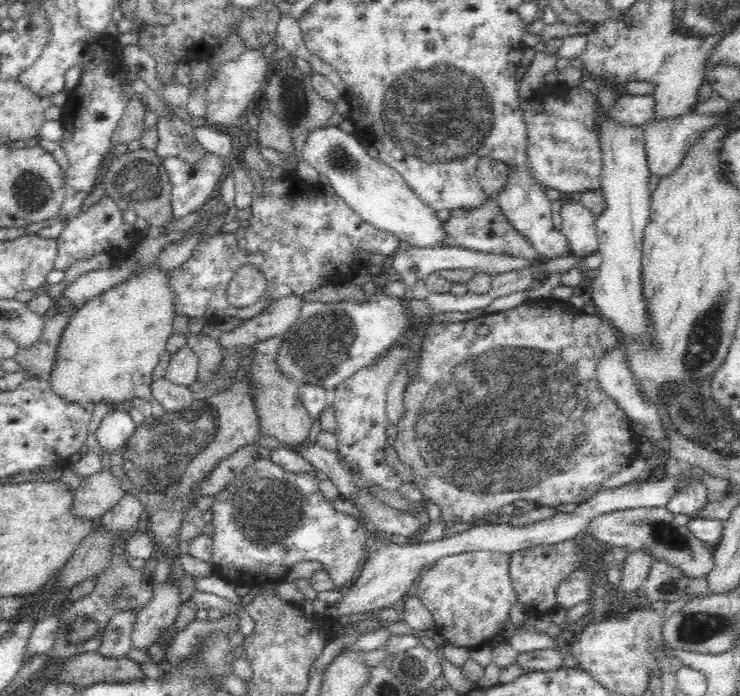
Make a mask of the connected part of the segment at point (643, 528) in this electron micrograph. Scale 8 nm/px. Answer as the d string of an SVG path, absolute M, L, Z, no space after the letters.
M667 507L628 508L600 514L586 526L584 535L590 535L600 543L624 546L628 553L646 551L653 560L663 560L678 567L684 575L692 578L706 578L714 564L715 545L704 544L694 537L688 526L680 526L674 521L674 513Z

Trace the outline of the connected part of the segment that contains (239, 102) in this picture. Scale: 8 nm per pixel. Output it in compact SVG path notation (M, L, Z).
M261 49L246 50L238 58L222 62L209 81L206 91L206 114L200 122L206 126L230 126L248 108L255 93L264 88L267 75L272 69Z

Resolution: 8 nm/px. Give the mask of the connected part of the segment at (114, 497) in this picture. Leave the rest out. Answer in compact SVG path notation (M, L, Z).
M102 468L96 474L82 477L80 486L73 490L74 502L72 504L72 513L77 517L83 519L101 518L101 516L108 512L118 501L125 495L124 489L120 484L120 479L115 477L110 471L110 468Z

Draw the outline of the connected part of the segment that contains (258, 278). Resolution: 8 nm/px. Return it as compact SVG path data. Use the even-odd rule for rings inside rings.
M246 264L234 274L234 280L226 290L226 299L236 308L250 307L266 293L266 290L267 281L261 272Z

